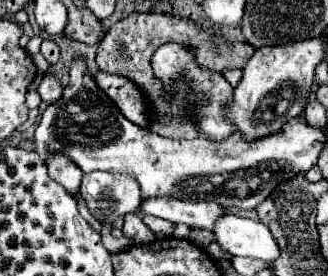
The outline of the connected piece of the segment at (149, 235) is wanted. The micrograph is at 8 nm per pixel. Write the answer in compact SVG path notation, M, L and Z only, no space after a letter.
M130 213L130 215L124 217L124 227L122 227L122 231L124 231L124 235L126 235L128 239L132 239L136 245L148 245L148 243L152 243L152 241L156 239L156 233L150 231L150 229L144 225L144 221L142 221L138 215L134 215L134 213Z

